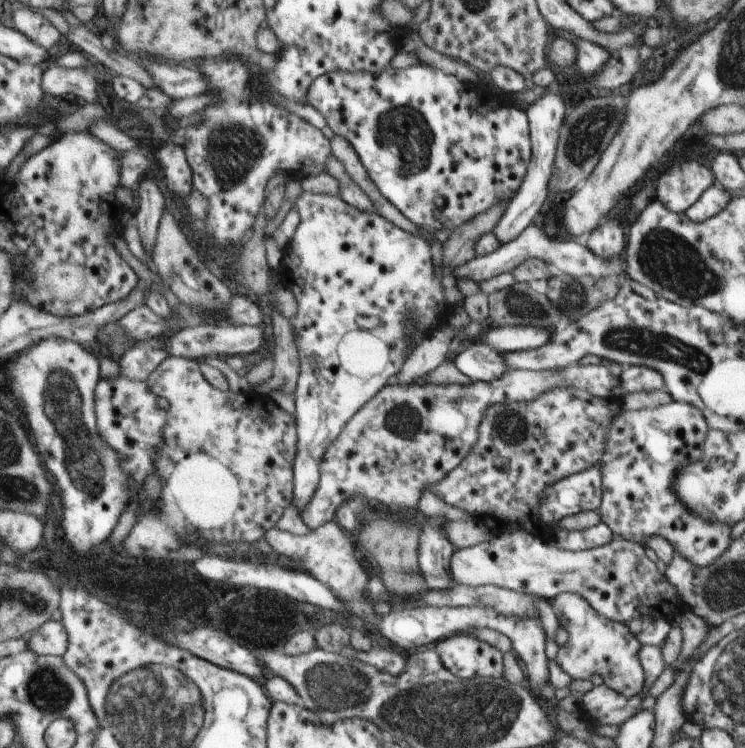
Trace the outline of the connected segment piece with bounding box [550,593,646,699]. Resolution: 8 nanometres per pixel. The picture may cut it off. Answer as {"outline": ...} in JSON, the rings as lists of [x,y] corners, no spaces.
{"outline":[[[561,593],[550,600],[553,612],[555,613],[558,624],[567,629],[567,640],[557,649],[554,661],[557,666],[567,673],[571,679],[589,679],[592,676],[600,676],[604,685],[609,687],[617,694],[630,699],[631,697],[642,696],[645,692],[646,678],[644,669],[641,668],[639,661],[639,640],[631,633],[627,626],[605,618],[601,613],[592,607],[584,597],[573,593]]]}

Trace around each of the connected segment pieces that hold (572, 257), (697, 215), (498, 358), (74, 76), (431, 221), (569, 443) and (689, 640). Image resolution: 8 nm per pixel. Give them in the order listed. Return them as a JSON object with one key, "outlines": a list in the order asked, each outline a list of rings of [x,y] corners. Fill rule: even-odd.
{"outlines":[[[[535,222],[530,224],[525,230],[522,230],[519,236],[516,236],[508,243],[500,245],[493,252],[483,256],[476,255],[471,260],[456,266],[451,274],[455,280],[456,278],[459,278],[459,280],[465,278],[465,280],[473,280],[477,284],[481,281],[489,280],[498,274],[510,273],[525,259],[537,259],[547,265],[553,264],[561,272],[577,278],[583,275],[593,278],[609,278],[609,276],[617,278],[617,274],[625,271],[623,256],[619,256],[617,259],[596,257],[586,246],[577,244],[577,241],[545,237],[540,224]]],[[[712,184],[691,206],[684,210],[684,213],[689,220],[698,223],[721,212],[729,201],[727,191],[717,184]]],[[[477,341],[456,353],[453,364],[471,381],[489,382],[499,378],[507,370],[502,354]]],[[[52,65],[42,76],[44,92],[52,96],[65,96],[74,94],[82,97],[88,104],[100,104],[97,82],[91,72],[83,68],[65,68]]],[[[417,62],[404,69],[394,69],[387,66],[377,74],[369,71],[331,71],[312,80],[307,90],[307,103],[321,113],[327,126],[334,135],[345,138],[357,153],[367,176],[373,181],[381,196],[390,202],[401,214],[415,226],[425,226],[431,230],[450,230],[467,223],[475,215],[488,210],[502,201],[510,201],[520,188],[520,184],[527,174],[528,164],[531,163],[531,129],[527,128],[527,119],[521,110],[501,104],[495,94],[478,84],[465,83],[452,74],[444,73],[440,69]]],[[[553,387],[545,391],[541,395],[537,395],[535,399],[529,401],[509,402],[509,403],[493,403],[487,408],[485,416],[479,426],[479,440],[469,452],[469,455],[459,463],[452,471],[449,471],[439,482],[425,488],[438,496],[445,504],[454,506],[463,512],[469,514],[473,520],[481,520],[493,535],[504,532],[513,532],[519,529],[532,534],[536,530],[536,525],[531,525],[532,522],[541,523],[541,518],[537,516],[538,504],[544,495],[544,488],[555,484],[558,480],[564,479],[569,475],[584,471],[599,462],[601,455],[604,454],[604,448],[608,442],[608,432],[612,430],[613,408],[609,406],[609,402],[605,402],[605,397],[596,397],[589,394],[586,390],[573,387]]],[[[685,612],[684,615],[677,616],[675,620],[670,620],[670,623],[672,627],[677,627],[682,634],[679,659],[689,658],[705,639],[703,634],[708,633],[705,621],[692,612]]]]}

